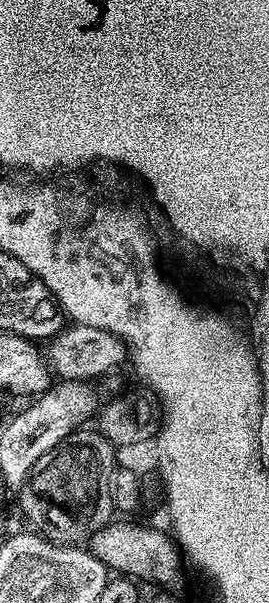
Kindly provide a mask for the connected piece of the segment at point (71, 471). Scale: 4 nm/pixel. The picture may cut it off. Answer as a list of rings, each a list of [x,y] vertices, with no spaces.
[[[89,429],[69,434],[47,456],[35,460],[35,468],[19,491],[24,525],[42,528],[46,534],[61,536],[61,540],[82,538],[88,543],[93,534],[114,521],[109,482],[115,469],[115,447],[96,429]]]

